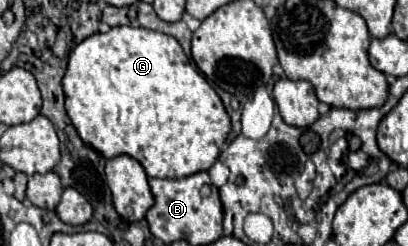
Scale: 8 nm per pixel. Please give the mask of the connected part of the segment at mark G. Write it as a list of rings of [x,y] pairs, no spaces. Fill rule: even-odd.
[[[127,25],[111,27],[107,33],[95,33],[91,37],[87,37],[85,41],[81,41],[69,53],[69,65],[67,65],[67,71],[65,71],[65,77],[63,77],[63,93],[65,93],[67,113],[71,117],[73,127],[79,131],[83,143],[95,147],[99,153],[103,153],[109,159],[117,157],[117,155],[129,155],[129,157],[137,159],[143,165],[143,169],[149,177],[179,179],[179,177],[187,177],[187,175],[193,175],[193,173],[199,173],[199,171],[207,171],[215,163],[215,159],[219,157],[221,145],[225,143],[225,137],[231,129],[231,121],[229,121],[229,115],[223,107],[223,101],[219,99],[215,89],[205,81],[205,77],[191,65],[191,61],[183,53],[181,45],[177,43],[177,39],[171,37],[171,35],[159,33],[159,31],[145,29],[145,27],[127,27]]]

